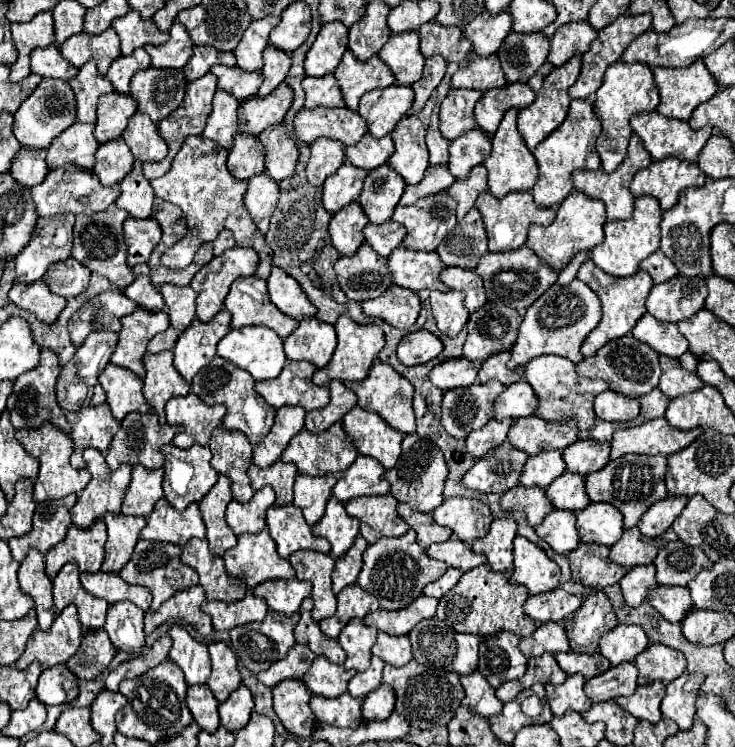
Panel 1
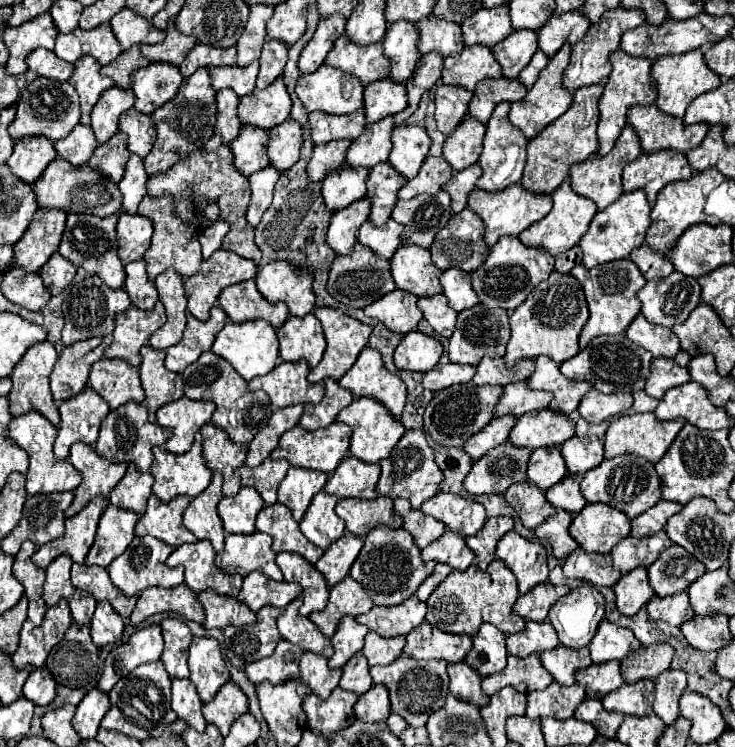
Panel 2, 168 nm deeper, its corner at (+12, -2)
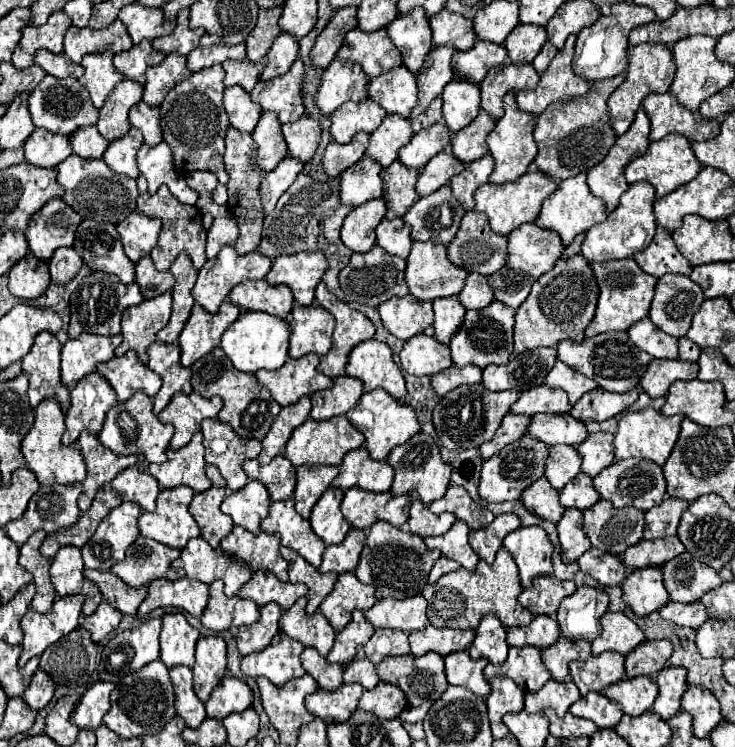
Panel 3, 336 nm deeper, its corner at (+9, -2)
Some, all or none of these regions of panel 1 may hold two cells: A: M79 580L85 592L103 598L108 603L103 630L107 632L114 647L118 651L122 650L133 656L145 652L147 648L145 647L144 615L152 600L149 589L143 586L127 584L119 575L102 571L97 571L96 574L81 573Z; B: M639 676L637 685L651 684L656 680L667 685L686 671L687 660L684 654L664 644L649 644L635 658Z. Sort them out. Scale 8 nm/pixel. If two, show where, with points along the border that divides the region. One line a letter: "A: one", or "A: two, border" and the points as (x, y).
A: two, border (109, 605), (115, 601), (128, 600), (144, 611)
B: one

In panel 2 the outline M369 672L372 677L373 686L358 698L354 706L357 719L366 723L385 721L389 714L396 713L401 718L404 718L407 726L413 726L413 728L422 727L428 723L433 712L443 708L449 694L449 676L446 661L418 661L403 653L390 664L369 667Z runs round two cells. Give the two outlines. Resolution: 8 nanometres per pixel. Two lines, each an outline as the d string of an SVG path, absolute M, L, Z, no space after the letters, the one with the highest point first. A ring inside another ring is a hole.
M403 653L390 664L369 667L369 672L373 685L384 685L388 690L391 713L399 714L413 728L426 725L430 715L443 708L449 694L446 661L418 661Z
M373 685L364 692L354 706L355 716L366 723L385 721L391 714L388 690L384 685Z

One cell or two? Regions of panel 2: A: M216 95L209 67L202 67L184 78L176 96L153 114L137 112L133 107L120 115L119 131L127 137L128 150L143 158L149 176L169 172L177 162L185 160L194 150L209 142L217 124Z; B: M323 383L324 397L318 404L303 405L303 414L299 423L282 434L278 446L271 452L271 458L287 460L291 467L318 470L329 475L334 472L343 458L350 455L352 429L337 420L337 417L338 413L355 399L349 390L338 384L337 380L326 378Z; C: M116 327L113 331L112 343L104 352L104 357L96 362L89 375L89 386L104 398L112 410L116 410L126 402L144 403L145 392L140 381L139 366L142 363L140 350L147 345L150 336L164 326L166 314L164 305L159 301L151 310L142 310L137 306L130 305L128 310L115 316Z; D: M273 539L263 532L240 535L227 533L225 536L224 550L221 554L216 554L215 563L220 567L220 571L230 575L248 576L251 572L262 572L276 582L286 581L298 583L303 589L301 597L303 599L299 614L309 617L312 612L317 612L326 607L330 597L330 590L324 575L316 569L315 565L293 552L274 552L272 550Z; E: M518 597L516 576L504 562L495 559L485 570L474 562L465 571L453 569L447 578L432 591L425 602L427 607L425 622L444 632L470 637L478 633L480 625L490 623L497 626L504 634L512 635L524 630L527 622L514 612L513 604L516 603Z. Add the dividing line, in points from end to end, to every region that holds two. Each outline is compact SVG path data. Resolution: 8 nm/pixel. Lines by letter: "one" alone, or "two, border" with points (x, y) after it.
A: two, border (151, 115), (156, 134), (150, 151), (143, 159)
B: two, border (336, 420), (315, 430), (308, 430), (299, 422)
C: two, border (104, 357), (123, 358), (131, 365), (138, 367)
D: two, border (277, 553), (275, 561), (284, 580)
E: one

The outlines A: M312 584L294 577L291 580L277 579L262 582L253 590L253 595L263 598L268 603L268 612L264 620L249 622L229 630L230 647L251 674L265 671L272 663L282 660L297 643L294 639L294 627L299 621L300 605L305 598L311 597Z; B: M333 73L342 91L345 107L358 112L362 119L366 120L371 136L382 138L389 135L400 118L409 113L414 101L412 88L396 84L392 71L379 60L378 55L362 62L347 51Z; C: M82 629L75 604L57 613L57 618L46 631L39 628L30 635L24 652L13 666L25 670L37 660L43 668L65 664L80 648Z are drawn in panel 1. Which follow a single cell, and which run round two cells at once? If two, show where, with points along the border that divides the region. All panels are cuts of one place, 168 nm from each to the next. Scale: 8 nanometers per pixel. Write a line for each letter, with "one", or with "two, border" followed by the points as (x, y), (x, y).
A: two, border (269, 610), (273, 609), (285, 615), (298, 613)
B: two, border (394, 83), (383, 88), (367, 91), (359, 99), (357, 111)
C: one

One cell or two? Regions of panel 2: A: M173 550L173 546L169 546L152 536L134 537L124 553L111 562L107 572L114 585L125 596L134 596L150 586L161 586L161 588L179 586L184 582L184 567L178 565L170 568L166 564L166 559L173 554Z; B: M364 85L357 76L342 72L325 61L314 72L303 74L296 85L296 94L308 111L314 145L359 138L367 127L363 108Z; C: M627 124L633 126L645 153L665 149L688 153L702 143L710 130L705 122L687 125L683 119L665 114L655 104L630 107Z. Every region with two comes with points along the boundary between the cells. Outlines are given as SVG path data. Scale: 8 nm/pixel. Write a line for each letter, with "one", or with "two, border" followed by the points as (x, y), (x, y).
A: one
B: two, border (362, 107), (342, 114), (332, 114), (324, 111), (312, 111), (310, 113)
C: one

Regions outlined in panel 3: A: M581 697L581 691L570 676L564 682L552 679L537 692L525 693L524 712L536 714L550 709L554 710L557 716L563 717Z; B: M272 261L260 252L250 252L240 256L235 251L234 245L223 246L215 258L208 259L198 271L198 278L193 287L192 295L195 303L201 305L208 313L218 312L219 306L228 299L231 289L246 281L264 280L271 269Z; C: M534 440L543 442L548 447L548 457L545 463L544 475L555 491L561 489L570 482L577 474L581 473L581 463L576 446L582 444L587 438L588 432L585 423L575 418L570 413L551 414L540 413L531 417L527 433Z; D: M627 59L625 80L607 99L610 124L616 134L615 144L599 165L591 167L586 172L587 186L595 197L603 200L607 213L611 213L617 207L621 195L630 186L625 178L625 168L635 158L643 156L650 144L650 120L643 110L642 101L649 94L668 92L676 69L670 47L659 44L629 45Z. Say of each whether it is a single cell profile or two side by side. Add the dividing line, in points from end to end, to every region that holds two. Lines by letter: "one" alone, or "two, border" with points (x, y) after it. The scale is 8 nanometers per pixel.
A: one
B: one
C: two, border (548, 447), (555, 443), (563, 443), (575, 447)
D: two, border (641, 107), (635, 112), (634, 119), (628, 128), (616, 137)

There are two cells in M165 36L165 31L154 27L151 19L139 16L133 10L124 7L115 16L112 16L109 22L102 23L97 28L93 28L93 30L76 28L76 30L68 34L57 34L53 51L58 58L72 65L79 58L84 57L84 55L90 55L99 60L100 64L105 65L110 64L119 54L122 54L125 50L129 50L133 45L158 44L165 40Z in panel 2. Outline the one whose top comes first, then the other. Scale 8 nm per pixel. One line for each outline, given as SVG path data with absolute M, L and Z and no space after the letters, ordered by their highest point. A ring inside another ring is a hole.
M122 8L109 21L116 39L122 50L129 50L133 45L154 45L165 40L165 31L152 25L151 19L146 19L133 10Z
M109 22L102 23L93 30L76 28L68 34L57 34L53 51L58 58L72 65L84 55L96 58L100 64L110 64L123 52Z

